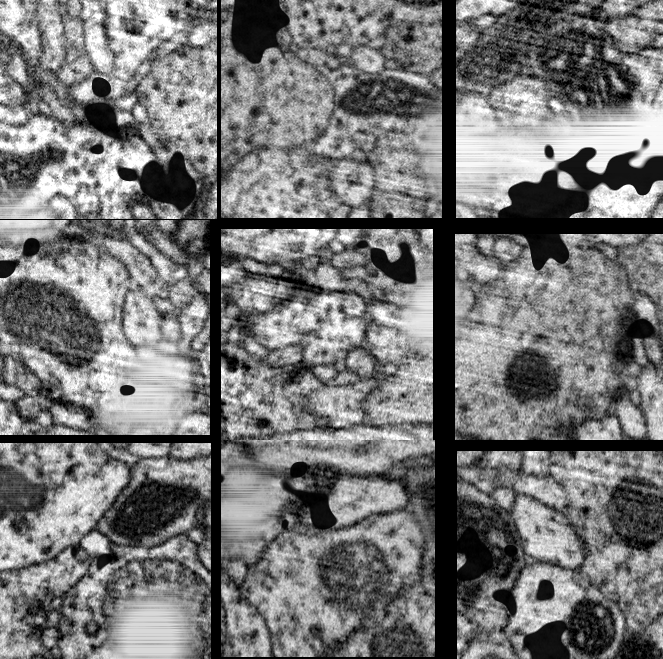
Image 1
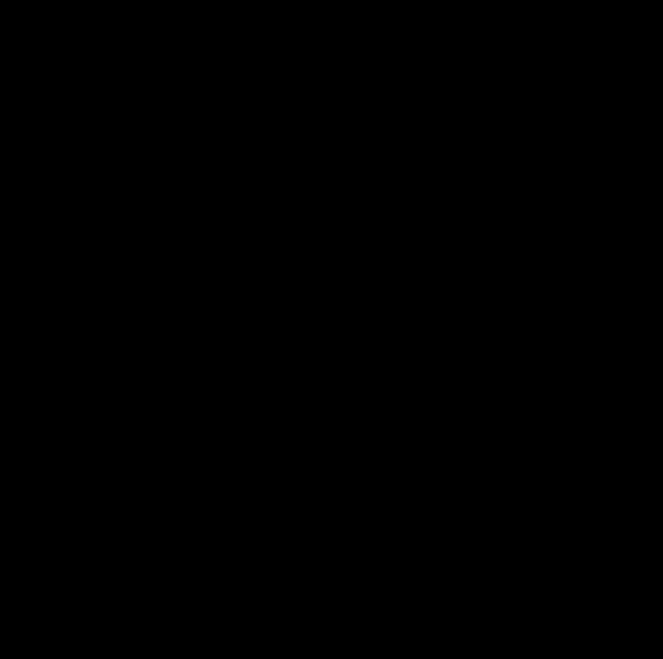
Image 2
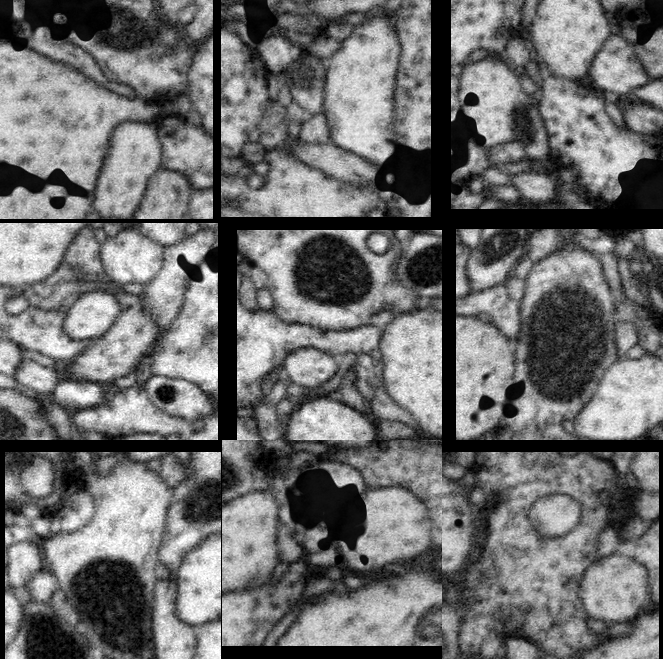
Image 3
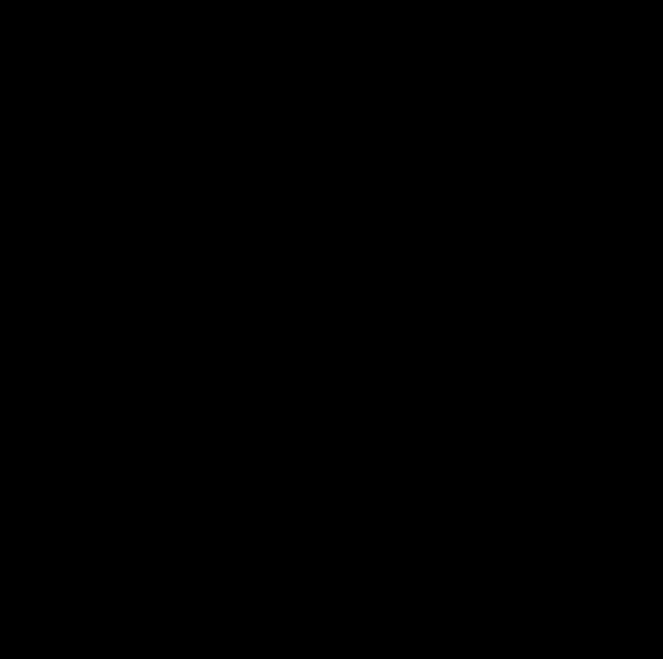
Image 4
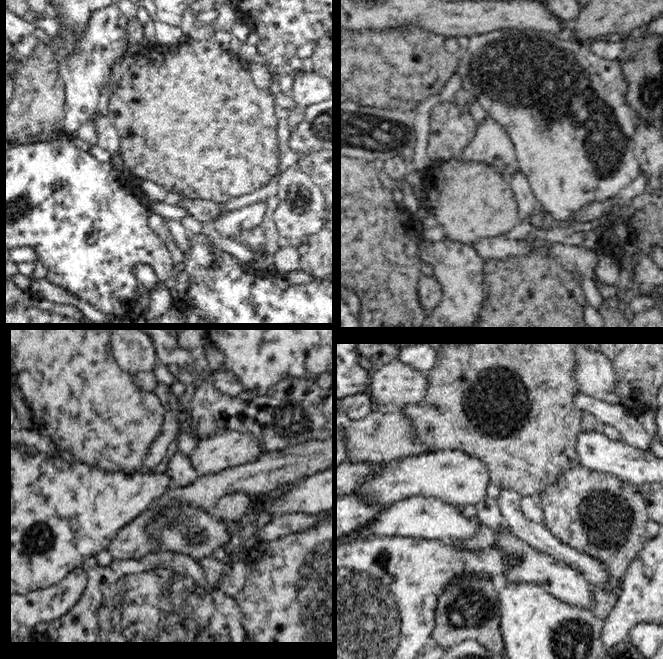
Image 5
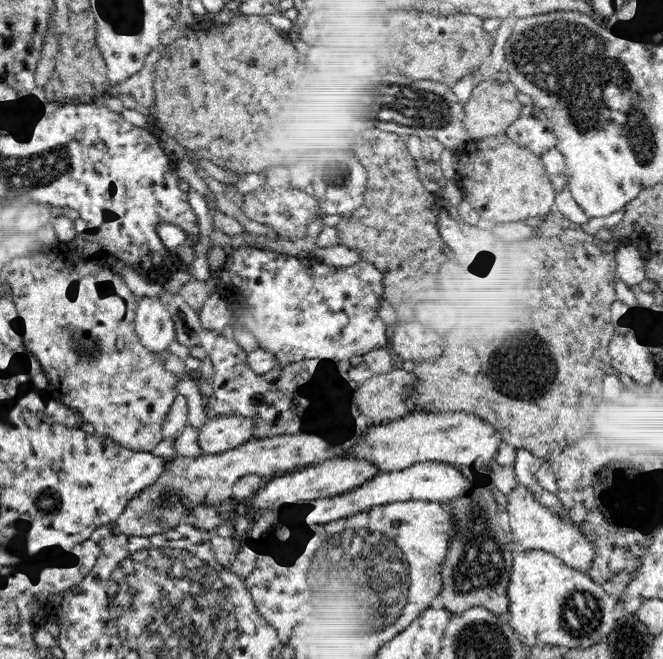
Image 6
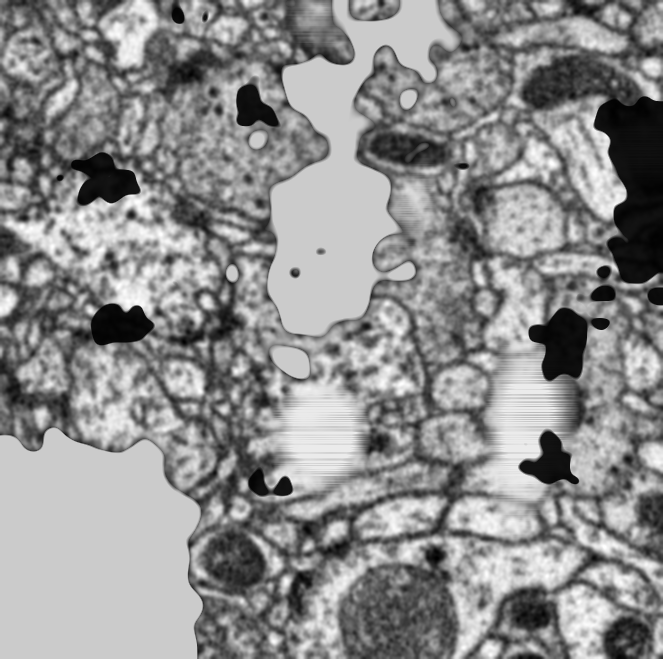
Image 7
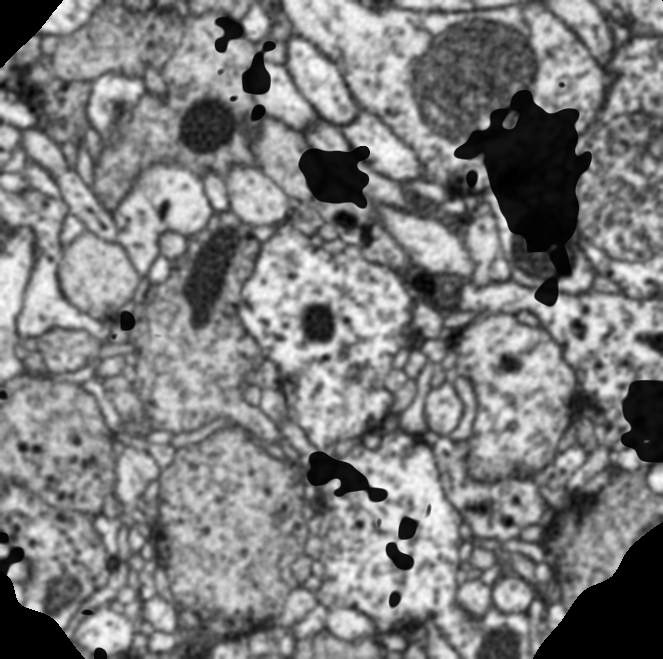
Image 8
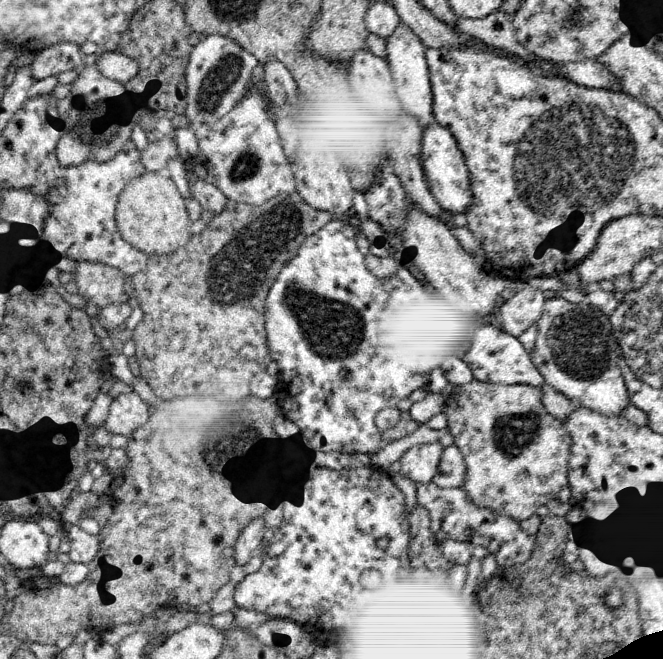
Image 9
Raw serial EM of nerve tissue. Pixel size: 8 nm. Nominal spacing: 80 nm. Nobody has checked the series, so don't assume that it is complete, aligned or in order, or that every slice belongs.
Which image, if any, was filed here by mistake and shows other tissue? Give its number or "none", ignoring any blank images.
3

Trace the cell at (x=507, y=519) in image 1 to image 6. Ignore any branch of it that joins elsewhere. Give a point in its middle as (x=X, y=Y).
(x=476, y=573)

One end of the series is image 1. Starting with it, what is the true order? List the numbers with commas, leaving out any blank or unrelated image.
1, 6, 5, 7, 8, 9

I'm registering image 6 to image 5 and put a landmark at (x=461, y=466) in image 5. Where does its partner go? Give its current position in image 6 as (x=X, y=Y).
(x=483, y=429)

